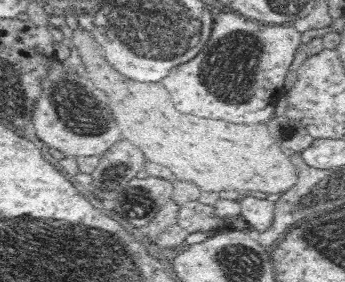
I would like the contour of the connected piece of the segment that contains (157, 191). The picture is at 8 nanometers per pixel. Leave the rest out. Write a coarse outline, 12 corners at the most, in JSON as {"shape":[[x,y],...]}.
{"shape":[[82,27],[72,42],[165,205],[178,181],[271,198],[298,168],[267,127],[181,115],[161,83],[119,81]]}

